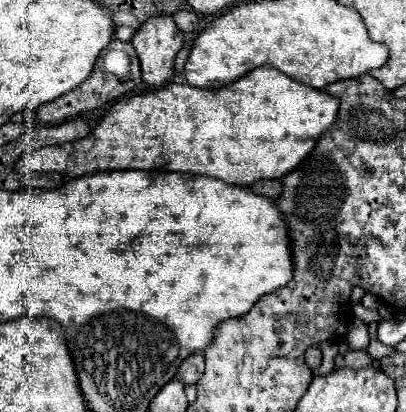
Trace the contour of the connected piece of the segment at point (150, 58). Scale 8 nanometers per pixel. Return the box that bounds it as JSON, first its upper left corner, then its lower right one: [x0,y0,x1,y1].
[132,16,184,88]

